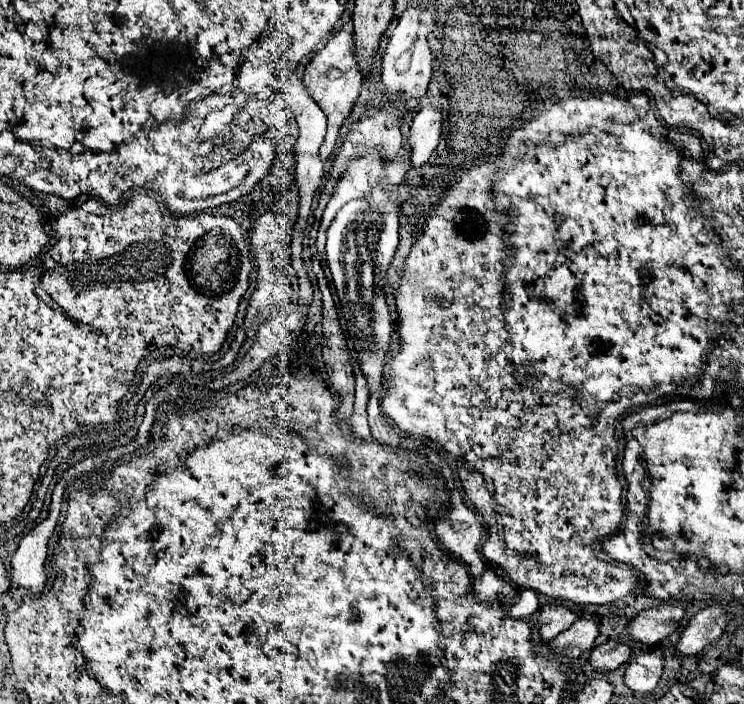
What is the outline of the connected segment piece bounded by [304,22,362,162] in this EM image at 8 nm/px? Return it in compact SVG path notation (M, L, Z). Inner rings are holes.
M346 22L344 28L312 58L312 62L306 66L304 86L310 94L310 98L328 116L328 132L326 132L324 144L320 146L320 158L322 158L322 162L326 162L326 160L330 160L332 150L336 146L340 126L350 116L350 110L354 108L356 98L362 88L362 74L356 64L356 54L354 54L354 44L352 44L352 22Z

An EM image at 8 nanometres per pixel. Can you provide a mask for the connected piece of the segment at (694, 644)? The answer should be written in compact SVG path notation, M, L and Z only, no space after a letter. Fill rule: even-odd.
M712 604L700 610L684 628L680 640L676 642L676 656L696 656L704 646L720 638L728 618L720 604Z

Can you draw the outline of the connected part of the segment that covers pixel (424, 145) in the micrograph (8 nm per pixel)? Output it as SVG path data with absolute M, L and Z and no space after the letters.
M422 108L410 126L408 146L410 146L410 164L414 168L428 162L430 154L436 150L442 134L442 114L434 108Z

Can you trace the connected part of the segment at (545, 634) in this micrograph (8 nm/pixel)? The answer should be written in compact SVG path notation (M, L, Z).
M556 602L554 604L544 604L540 614L542 614L540 640L544 640L544 642L556 638L558 632L564 632L578 618L572 610L568 610L562 604L556 604Z

